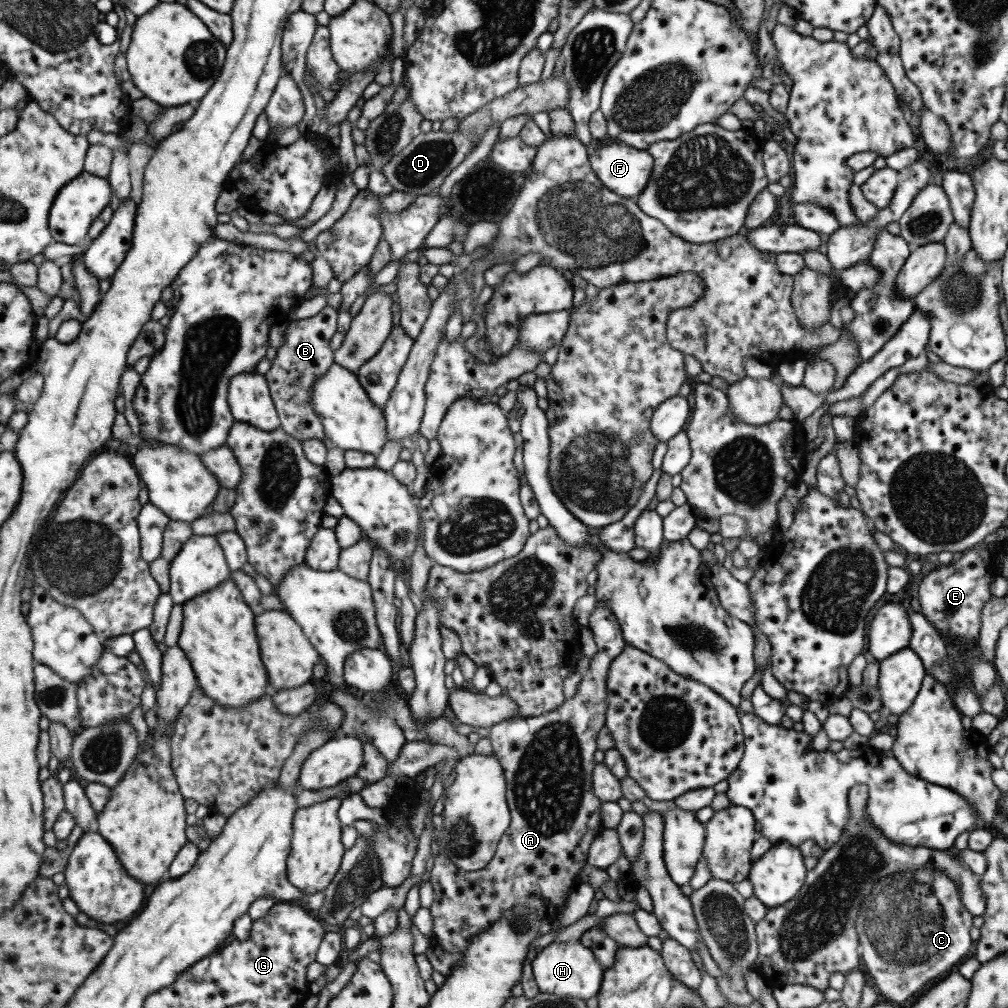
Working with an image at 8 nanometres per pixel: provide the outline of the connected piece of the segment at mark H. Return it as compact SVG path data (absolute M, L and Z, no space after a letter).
M580 941L565 943L549 943L539 949L531 961L533 981L539 993L549 993L581 999L583 1001L597 995L601 986L601 977L604 971L594 959L593 953L581 945Z

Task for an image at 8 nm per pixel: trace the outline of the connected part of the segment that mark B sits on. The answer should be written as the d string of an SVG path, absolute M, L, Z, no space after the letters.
M325 306L311 318L288 322L283 332L283 343L276 348L275 356L270 361L270 367L264 373L280 429L299 442L316 438L324 444L327 451L333 448L334 444L325 436L320 418L312 407L310 388L334 363L329 338L336 331L336 313L333 308Z

